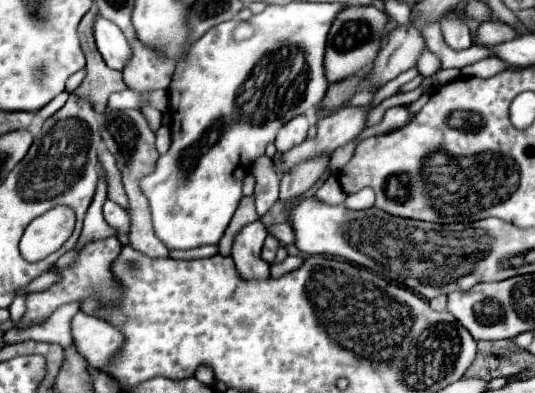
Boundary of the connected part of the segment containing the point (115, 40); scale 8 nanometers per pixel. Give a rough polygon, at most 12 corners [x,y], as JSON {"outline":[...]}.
{"outline":[[99,17],[93,35],[111,69],[123,69],[131,47],[121,29]]}

